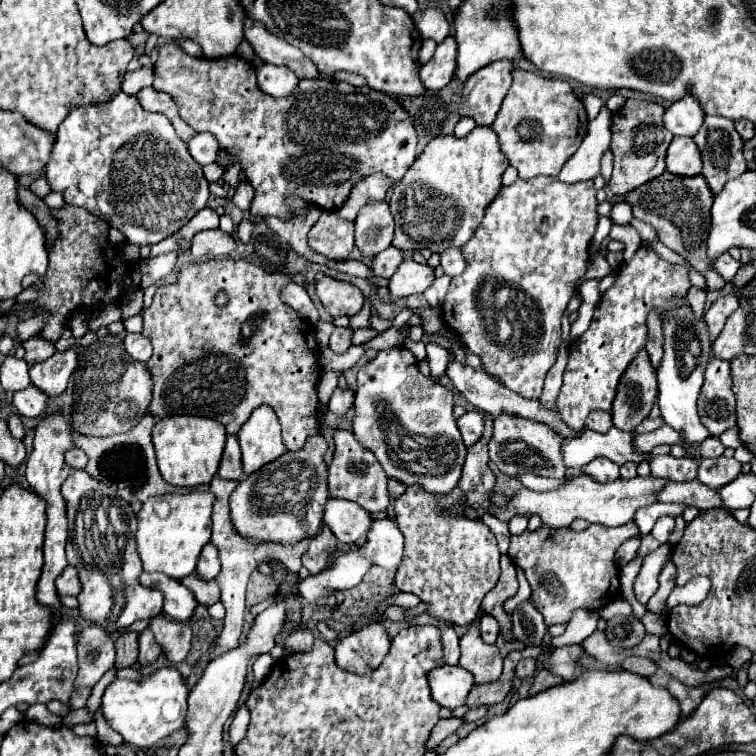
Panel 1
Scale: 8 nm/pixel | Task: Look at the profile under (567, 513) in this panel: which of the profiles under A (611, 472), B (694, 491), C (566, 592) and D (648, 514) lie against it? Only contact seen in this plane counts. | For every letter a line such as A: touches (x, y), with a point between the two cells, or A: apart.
A: touches (599, 480)
B: touches (662, 489)
C: touches (611, 526)
D: touches (643, 508)

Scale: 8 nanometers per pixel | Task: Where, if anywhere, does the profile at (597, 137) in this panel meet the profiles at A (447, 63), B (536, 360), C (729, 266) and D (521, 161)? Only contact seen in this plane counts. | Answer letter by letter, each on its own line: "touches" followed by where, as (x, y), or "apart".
A: apart
B: touches (573, 182)
C: apart
D: touches (576, 149)

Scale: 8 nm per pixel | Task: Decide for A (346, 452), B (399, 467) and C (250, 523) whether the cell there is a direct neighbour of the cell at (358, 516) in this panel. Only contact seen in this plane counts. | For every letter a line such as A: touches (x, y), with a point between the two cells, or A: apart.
A: touches (354, 502)
B: apart
C: touches (323, 510)

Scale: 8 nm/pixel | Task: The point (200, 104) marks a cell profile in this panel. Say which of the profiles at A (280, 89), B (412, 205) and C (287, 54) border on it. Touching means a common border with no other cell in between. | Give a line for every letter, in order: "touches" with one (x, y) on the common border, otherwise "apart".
A: touches (270, 94)
B: touches (403, 176)
C: touches (309, 78)

